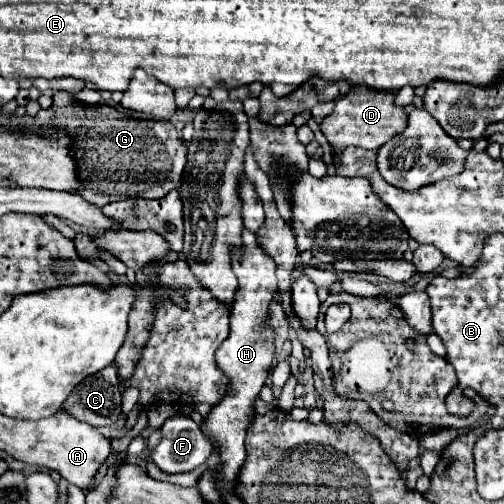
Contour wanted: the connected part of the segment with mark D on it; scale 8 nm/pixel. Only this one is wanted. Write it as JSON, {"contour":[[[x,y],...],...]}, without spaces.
{"contour":[[[354,84],[350,92],[334,102],[334,112],[326,116],[320,124],[328,142],[342,150],[346,146],[360,146],[368,150],[378,150],[392,136],[400,134],[408,124],[408,114],[404,106],[396,104],[396,94],[386,90],[372,90],[366,84]]]}

